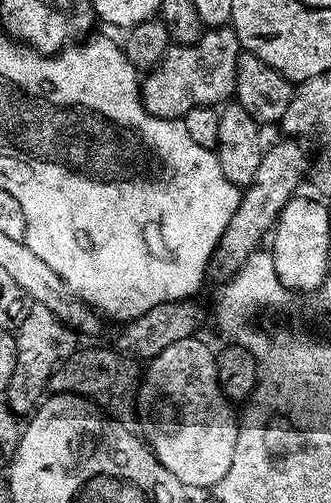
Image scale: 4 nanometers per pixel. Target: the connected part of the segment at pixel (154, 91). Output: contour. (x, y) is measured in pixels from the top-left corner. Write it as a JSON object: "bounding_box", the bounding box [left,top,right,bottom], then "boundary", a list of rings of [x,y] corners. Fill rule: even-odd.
{"bounding_box":[140,27,241,121],"boundary":[[[230,27],[209,28],[192,45],[169,44],[160,64],[143,78],[140,98],[146,111],[155,117],[175,121],[183,119],[194,107],[219,106],[235,94],[241,52],[238,35]]]}

